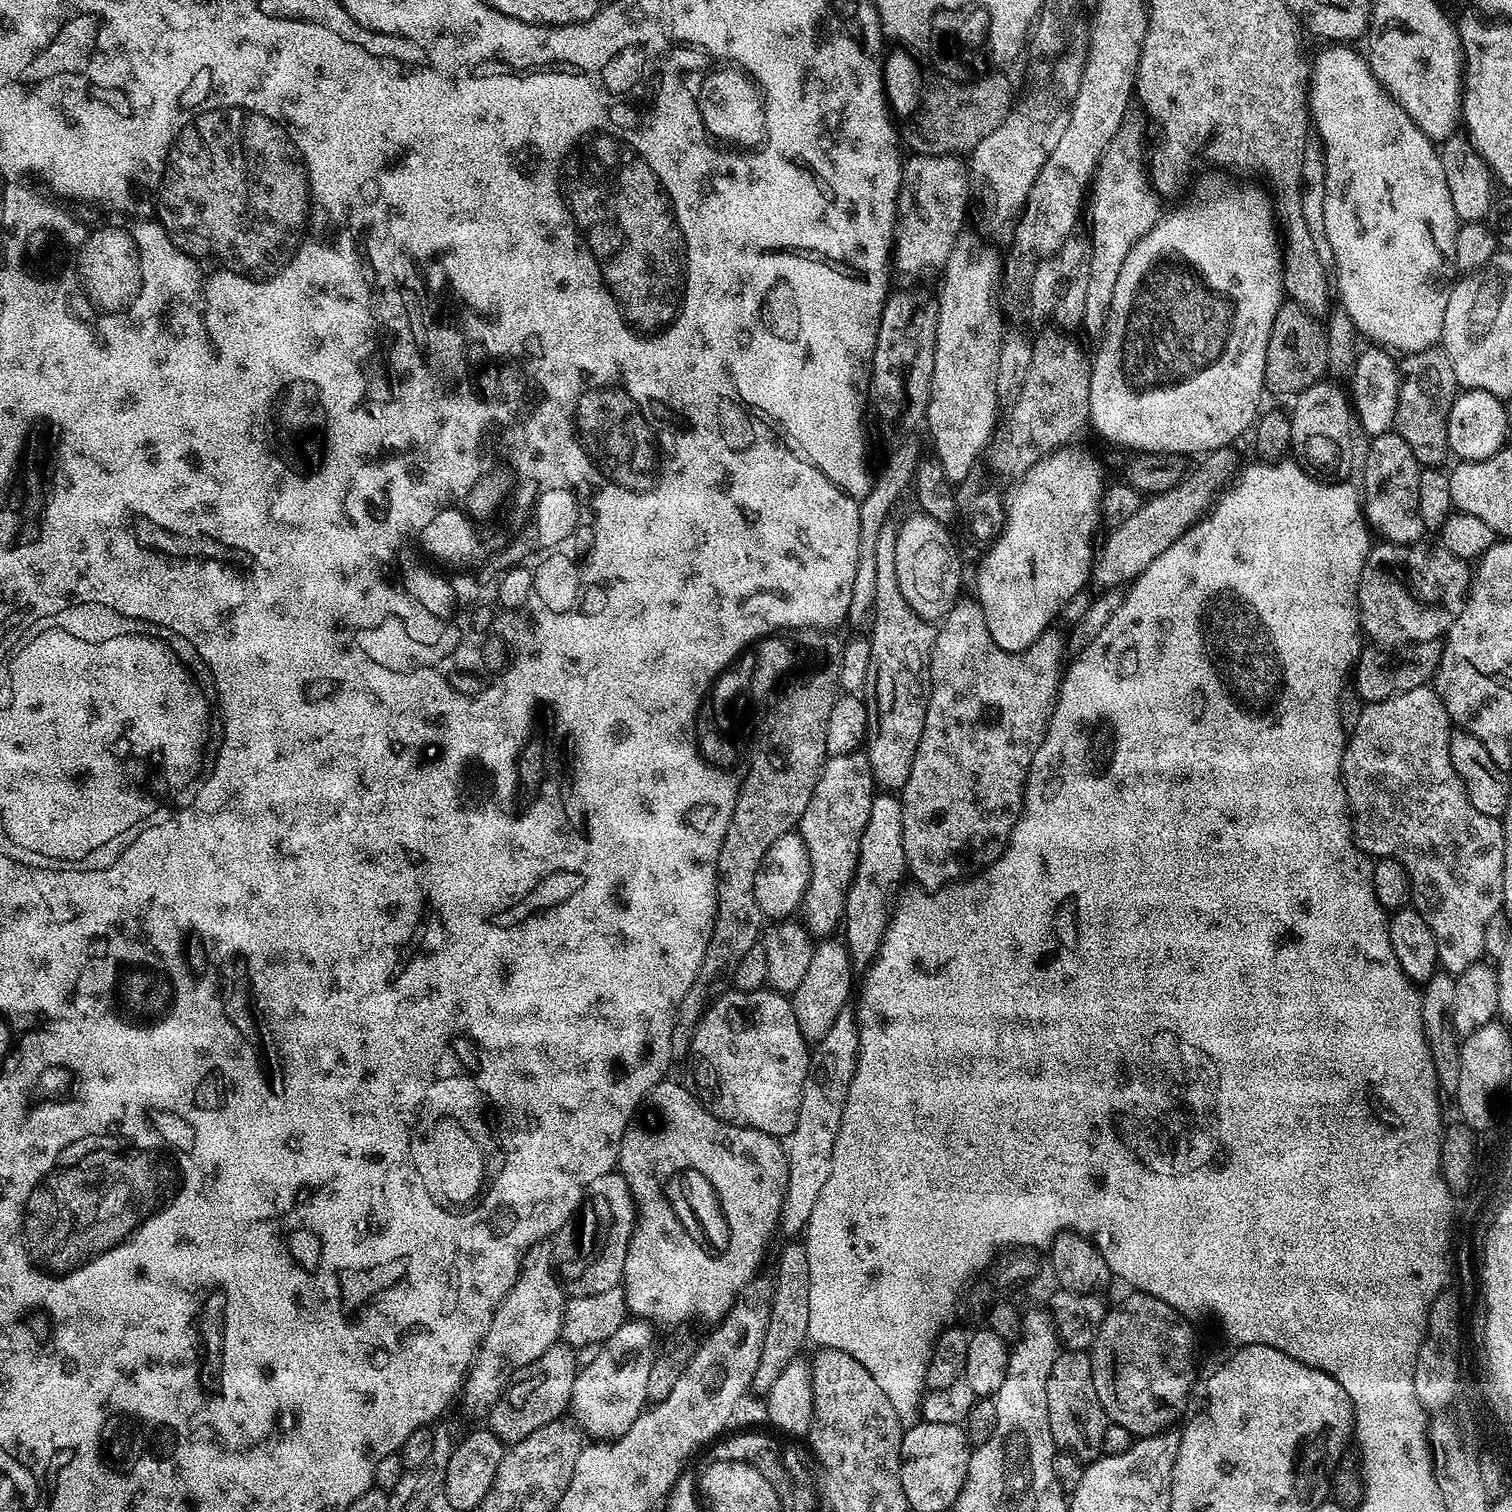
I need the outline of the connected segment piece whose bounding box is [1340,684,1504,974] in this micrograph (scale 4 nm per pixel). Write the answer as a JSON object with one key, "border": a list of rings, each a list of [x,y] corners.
{"border":[[[1422,684],[1414,689],[1388,696],[1385,700],[1365,703],[1362,708],[1364,709],[1361,710],[1356,725],[1350,728],[1350,735],[1344,745],[1344,760],[1340,763],[1344,792],[1348,795],[1348,807],[1354,825],[1354,836],[1365,853],[1376,858],[1394,856],[1398,862],[1402,862],[1412,883],[1411,907],[1415,908],[1418,914],[1422,914],[1426,926],[1430,926],[1436,939],[1439,967],[1449,974],[1459,974],[1483,957],[1480,955],[1484,952],[1484,935],[1488,932],[1488,923],[1495,918],[1496,912],[1498,916],[1502,908],[1503,823],[1497,817],[1487,816],[1474,810],[1474,802],[1470,802],[1470,798],[1466,794],[1466,786],[1462,782],[1462,778],[1458,778],[1458,774],[1454,770],[1454,762],[1450,762],[1450,738],[1454,731],[1454,725],[1449,720],[1446,706],[1435,687]]]}

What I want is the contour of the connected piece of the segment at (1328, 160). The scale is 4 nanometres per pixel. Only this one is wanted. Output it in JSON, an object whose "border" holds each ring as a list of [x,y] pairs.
{"border":[[[1328,46],[1325,52],[1316,56],[1316,64],[1310,68],[1310,87],[1308,88],[1308,107],[1314,132],[1320,135],[1324,157],[1324,181],[1326,182],[1326,202],[1324,203],[1324,221],[1326,222],[1326,238],[1330,238],[1330,246],[1334,250],[1336,266],[1334,284],[1340,287],[1339,301],[1344,304],[1353,320],[1357,333],[1373,336],[1373,341],[1387,346],[1400,354],[1420,352],[1433,347],[1444,335],[1444,319],[1446,318],[1446,302],[1452,293],[1452,286],[1458,276],[1455,260],[1455,238],[1458,229],[1454,202],[1450,202],[1450,186],[1448,173],[1444,171],[1441,153],[1436,153],[1437,145],[1428,139],[1427,134],[1419,128],[1406,114],[1404,107],[1380,84],[1367,59],[1355,52],[1352,46]]]}

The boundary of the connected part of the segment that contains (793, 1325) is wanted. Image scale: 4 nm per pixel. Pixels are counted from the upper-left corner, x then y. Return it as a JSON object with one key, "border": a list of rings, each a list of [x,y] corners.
{"border":[[[788,1243],[780,1252],[776,1266],[776,1280],[772,1282],[772,1298],[768,1310],[766,1335],[762,1342],[762,1355],[755,1371],[753,1387],[766,1392],[774,1379],[791,1360],[795,1359],[808,1340],[810,1320],[810,1272],[809,1259],[803,1243]]]}

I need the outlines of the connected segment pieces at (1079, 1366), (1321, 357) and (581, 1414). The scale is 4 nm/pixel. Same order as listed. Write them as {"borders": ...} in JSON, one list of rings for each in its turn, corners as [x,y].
{"borders":[[[[1065,1349],[1057,1353],[1050,1378],[1047,1380],[1047,1412],[1050,1414],[1051,1436],[1058,1446],[1072,1451],[1083,1460],[1095,1459],[1101,1453],[1102,1437],[1110,1421],[1094,1387],[1092,1359],[1087,1351]]],[[[1281,303],[1278,314],[1274,314],[1266,346],[1264,383],[1269,393],[1281,392],[1284,396],[1290,395],[1289,397],[1298,394],[1309,384],[1317,383],[1321,379],[1320,371],[1329,367],[1327,331],[1325,325],[1316,320],[1319,319],[1301,304]]],[[[644,1318],[625,1320],[624,1324],[618,1326],[618,1330],[614,1330],[614,1334],[610,1334],[610,1338],[600,1345],[598,1358],[577,1371],[570,1412],[589,1437],[600,1442],[614,1440],[616,1437],[626,1434],[626,1430],[630,1430],[630,1426],[634,1424],[640,1413],[645,1411],[646,1401],[648,1400],[650,1366],[656,1361],[658,1355],[657,1345],[652,1345],[656,1336],[652,1333],[651,1327],[653,1325]]]]}

